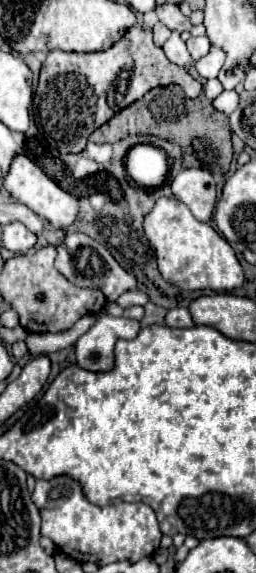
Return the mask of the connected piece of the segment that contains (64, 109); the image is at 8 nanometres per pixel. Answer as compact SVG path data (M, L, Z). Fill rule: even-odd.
M133 26L119 42L105 52L75 54L53 50L41 66L39 86L35 92L35 124L39 132L61 154L77 154L85 150L93 130L109 122L117 112L143 98L157 86L179 84L187 98L201 94L201 82L187 74L187 68L167 60L165 52L153 44L149 30Z

